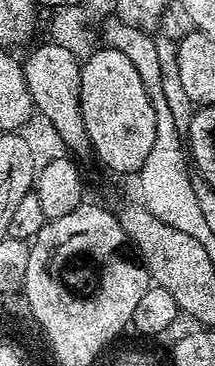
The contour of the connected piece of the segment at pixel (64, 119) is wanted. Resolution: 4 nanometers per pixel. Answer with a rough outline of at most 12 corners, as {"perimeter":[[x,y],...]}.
{"perimeter":[[62,44],[22,63],[34,109],[88,153],[81,62]]}

